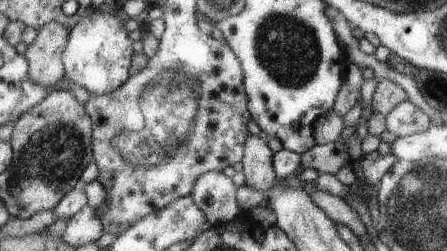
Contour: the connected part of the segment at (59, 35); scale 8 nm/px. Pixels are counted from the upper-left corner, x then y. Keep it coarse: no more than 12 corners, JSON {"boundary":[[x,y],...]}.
{"boundary":[[51,22],[27,46],[29,77],[51,87],[64,76],[67,26]]}

